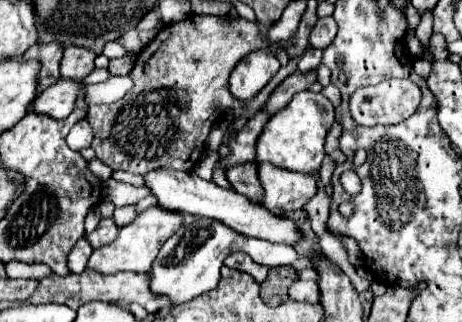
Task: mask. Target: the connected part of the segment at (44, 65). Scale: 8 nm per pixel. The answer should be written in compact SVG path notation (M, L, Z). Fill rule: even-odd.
M37 43L35 47L27 49L23 59L39 59L41 61L41 73L39 73L39 91L55 83L59 79L59 63L63 57L61 43Z

